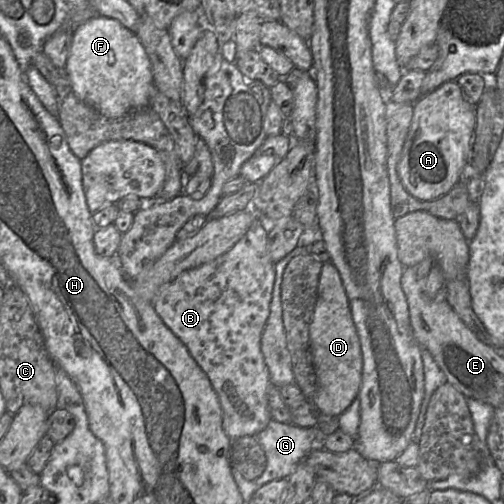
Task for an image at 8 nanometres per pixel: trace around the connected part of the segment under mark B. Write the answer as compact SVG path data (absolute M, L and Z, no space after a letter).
M256 219L230 250L162 285L152 301L164 324L185 344L208 376L222 408L223 428L231 441L243 436L255 437L272 420L267 403L271 380L261 351L261 335L270 314L275 282L275 263L267 250L269 231L270 224L266 220Z

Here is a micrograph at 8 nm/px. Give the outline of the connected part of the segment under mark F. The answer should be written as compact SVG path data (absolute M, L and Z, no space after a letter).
M101 15L75 29L65 73L75 95L108 118L150 106L157 91L150 59L137 35L117 20Z

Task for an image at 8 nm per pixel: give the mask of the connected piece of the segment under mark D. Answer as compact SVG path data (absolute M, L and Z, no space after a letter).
M324 262L318 298L309 328L313 362L317 373L314 405L321 415L340 416L358 396L362 384L363 358L349 300L337 268Z

